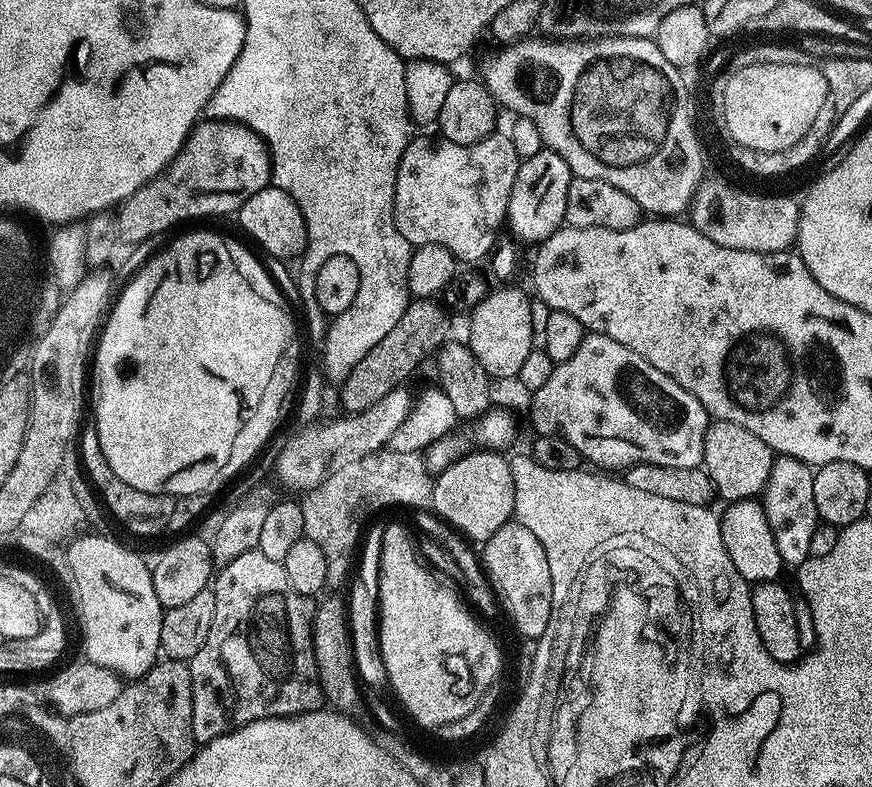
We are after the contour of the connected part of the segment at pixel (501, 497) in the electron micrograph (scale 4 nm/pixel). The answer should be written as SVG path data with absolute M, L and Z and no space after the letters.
M476 451L456 462L435 479L432 494L431 511L437 517L445 516L457 533L477 542L491 538L494 530L513 519L516 510L512 465L499 451Z

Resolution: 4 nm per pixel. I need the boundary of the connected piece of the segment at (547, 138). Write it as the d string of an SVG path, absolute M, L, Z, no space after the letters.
M602 36L596 39L592 38L544 38L548 40L532 40L533 38L520 38L515 42L508 42L503 45L504 48L497 56L492 56L488 60L488 65L484 68L484 76L482 82L487 86L488 93L497 102L501 109L509 108L512 114L516 116L525 116L530 118L530 122L534 122L534 126L538 126L538 134L542 134L544 139L544 148L549 152L556 152L566 162L566 166L570 166L573 177L581 176L582 178L590 178L591 180L601 180L602 182L610 182L610 186L618 186L618 190L626 190L626 194L630 194L630 198L634 198L634 202L638 202L638 206L648 214L656 218L676 218L681 214L680 211L685 211L685 208L691 203L692 194L696 191L697 178L703 177L704 172L704 156L700 153L700 140L696 137L696 128L692 125L692 96L688 93L688 88L684 85L681 69L674 67L670 62L666 62L665 56L662 55L662 50L658 50L655 39L647 36Z

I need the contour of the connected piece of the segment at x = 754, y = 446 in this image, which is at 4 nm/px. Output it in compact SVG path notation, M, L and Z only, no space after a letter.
M713 419L709 423L704 439L704 463L702 467L705 472L710 474L716 487L716 495L721 501L723 499L724 502L751 500L759 497L763 493L764 483L768 480L773 459L772 449L766 446L766 442L762 442L762 438L758 438L758 434L750 434L750 430L746 430L746 426L738 426L738 422L718 419Z

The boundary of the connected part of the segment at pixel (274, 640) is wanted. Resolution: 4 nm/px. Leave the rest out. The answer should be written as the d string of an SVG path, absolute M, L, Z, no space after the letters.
M259 550L240 554L214 580L214 622L210 622L210 634L206 634L206 642L202 642L202 650L194 654L190 661L192 669L192 733L197 745L209 744L214 738L233 732L236 728L246 726L255 720L265 720L275 716L300 716L304 712L318 712L325 707L324 691L320 688L320 672L316 669L316 648L312 644L312 622L314 604L309 597L298 594L294 586L286 578L286 570L279 560L266 558Z

